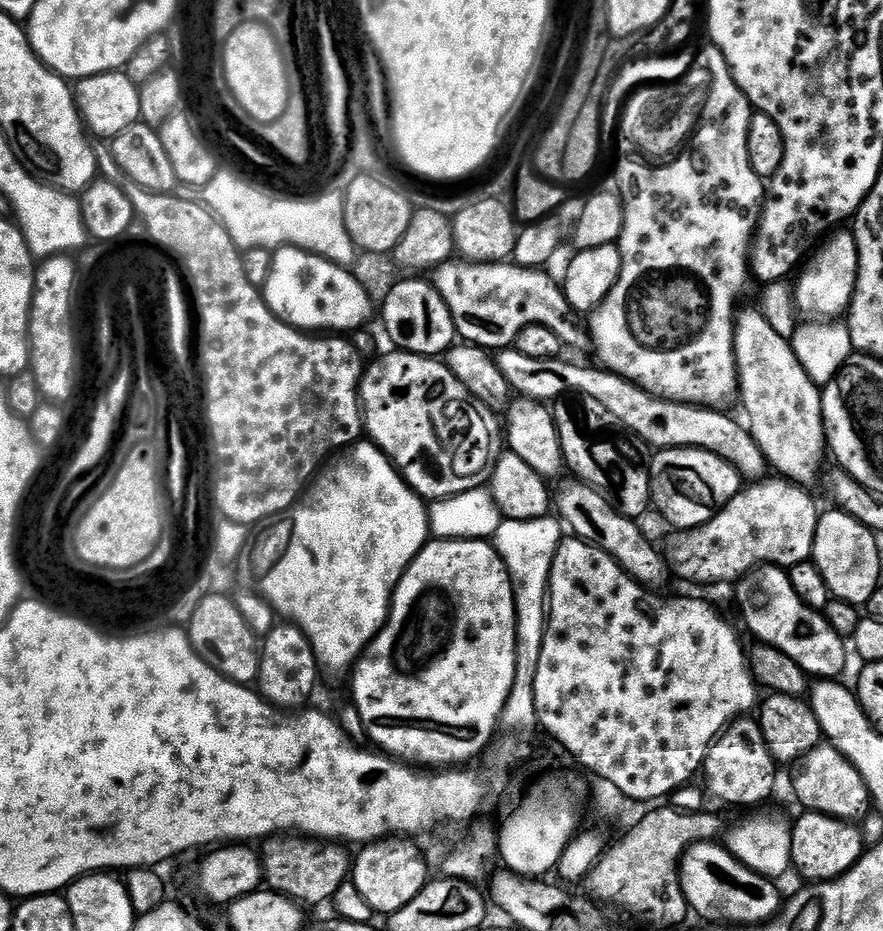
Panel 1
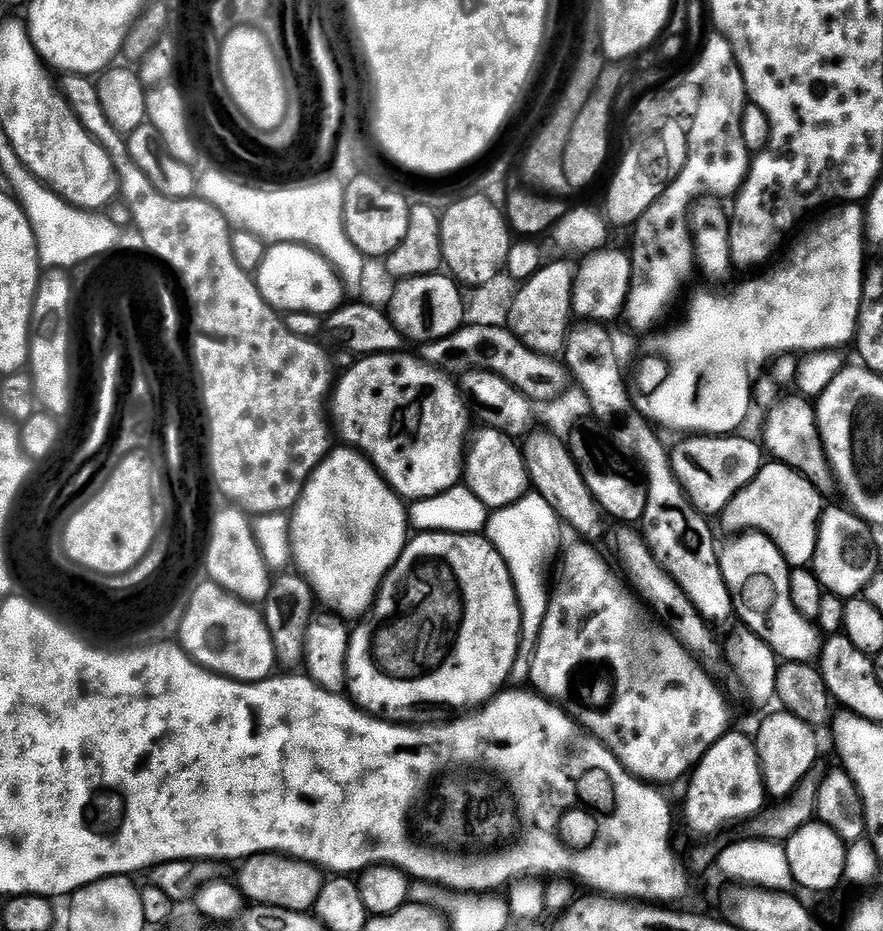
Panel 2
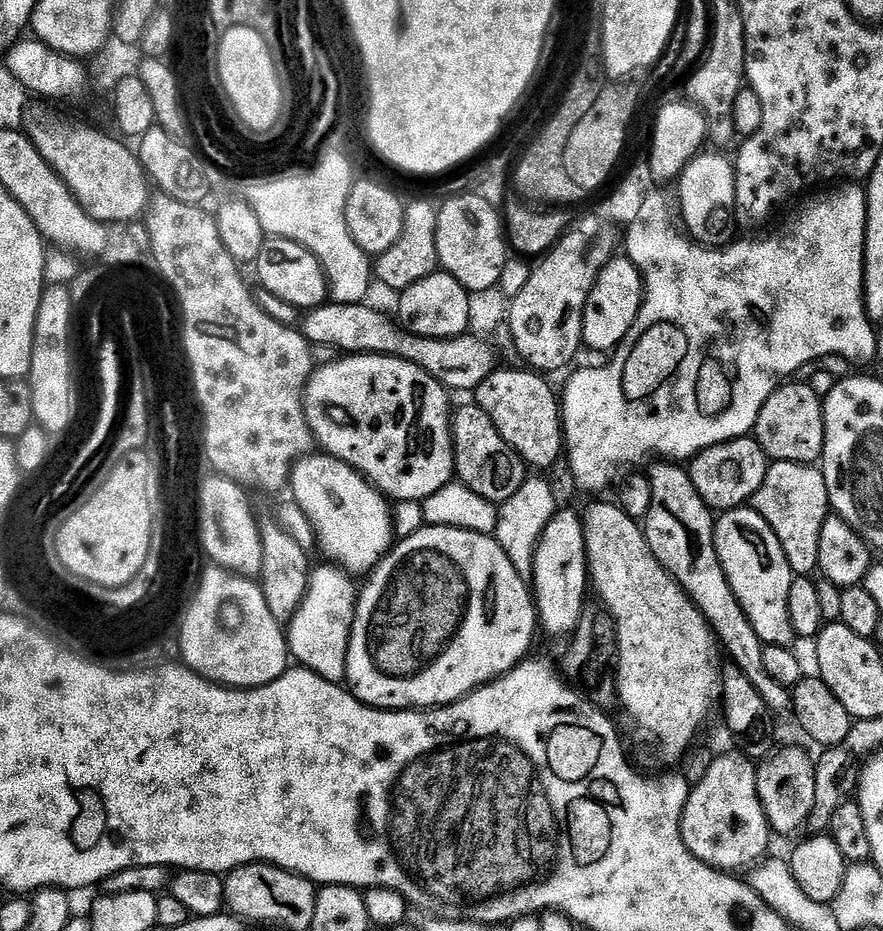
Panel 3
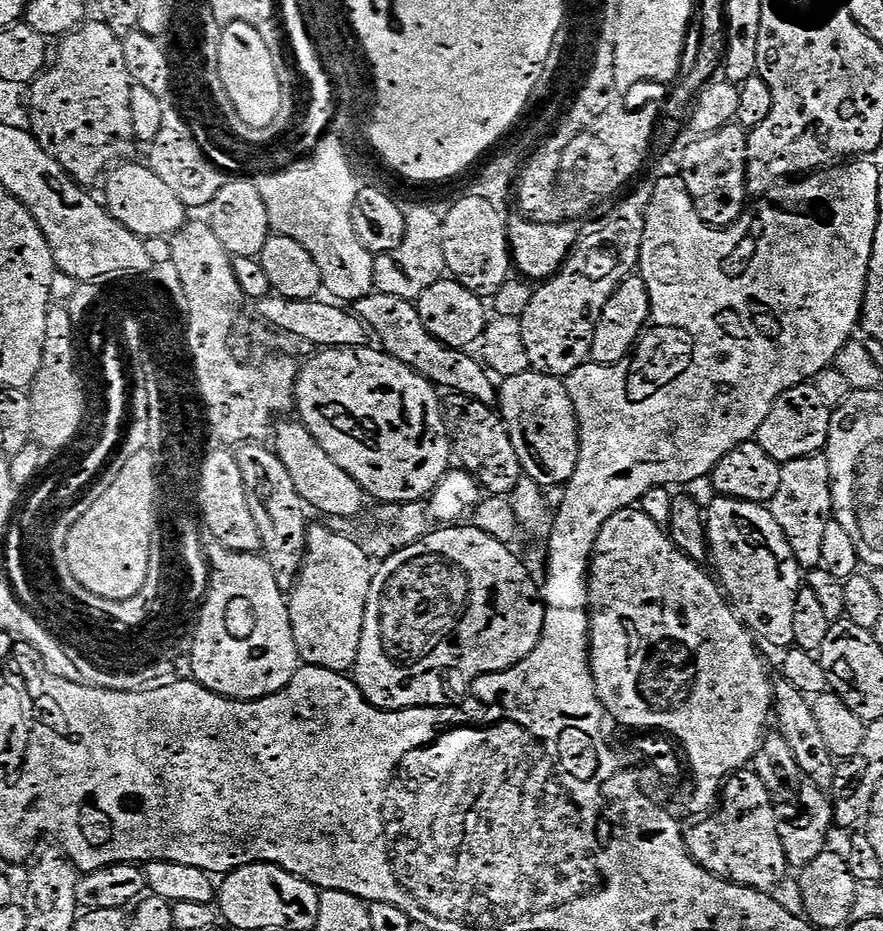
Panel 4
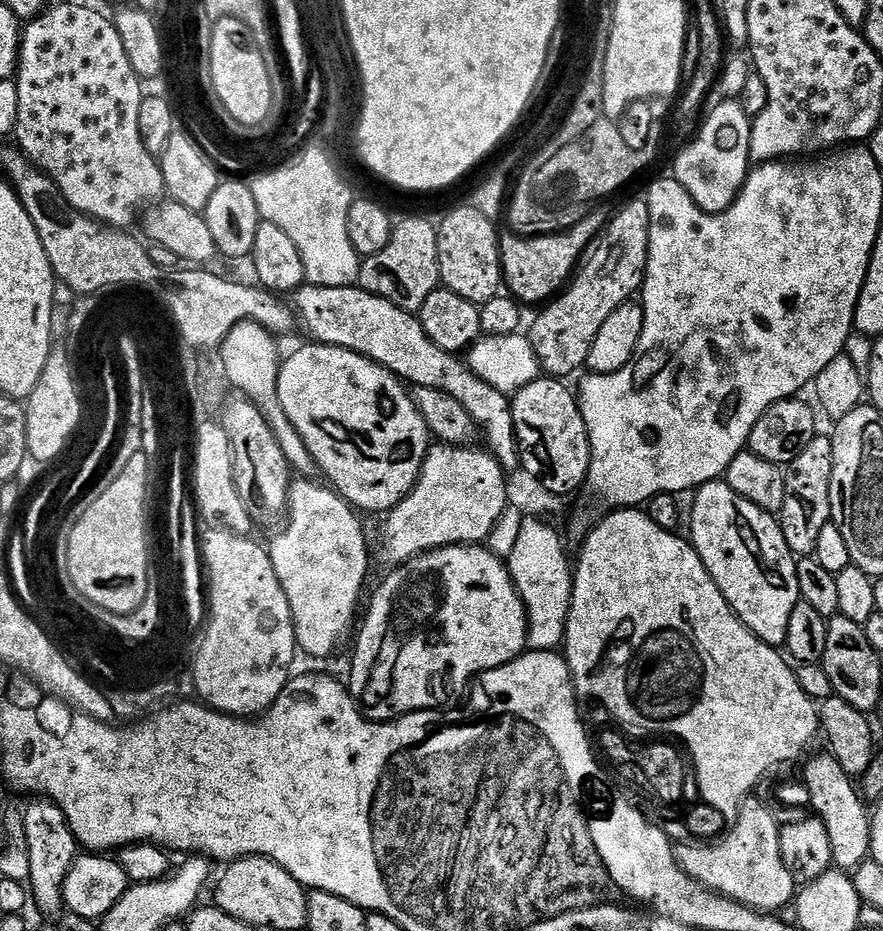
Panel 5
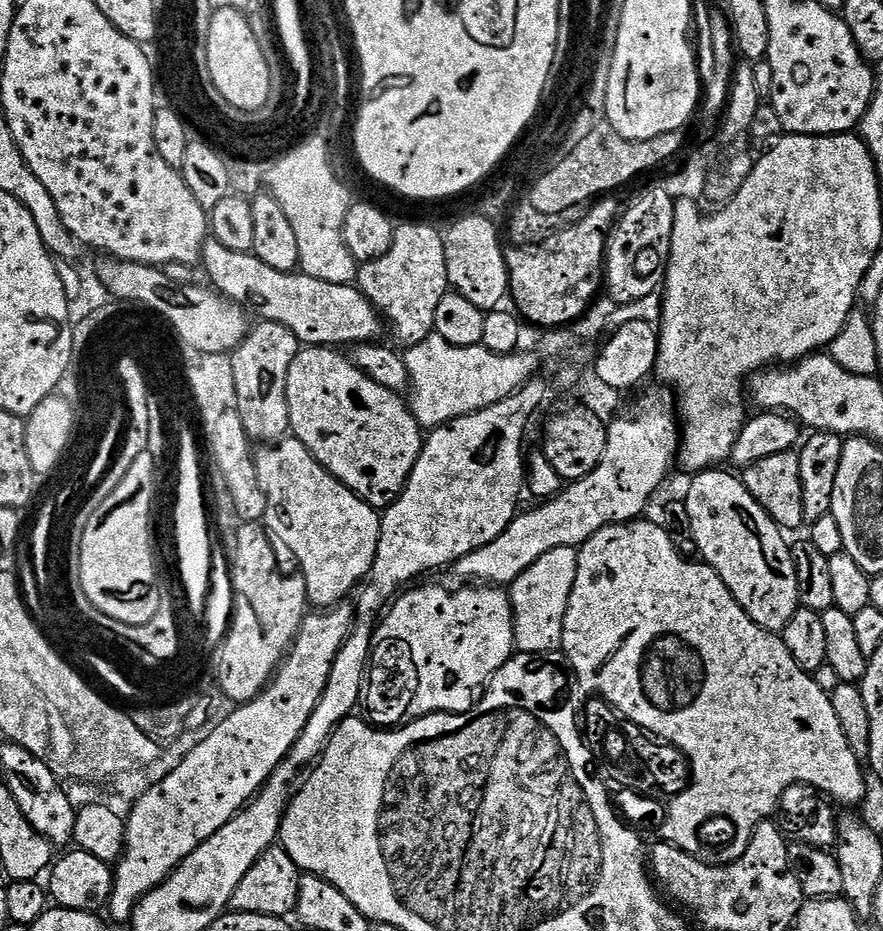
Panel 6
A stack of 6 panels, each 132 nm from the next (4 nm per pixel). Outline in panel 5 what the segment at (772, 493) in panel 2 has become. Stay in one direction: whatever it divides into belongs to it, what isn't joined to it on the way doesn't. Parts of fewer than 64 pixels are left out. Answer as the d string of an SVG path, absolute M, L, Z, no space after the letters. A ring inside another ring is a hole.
M817 434L810 446L806 446L806 450L802 450L802 454L798 454L798 458L790 465L790 471L786 476L786 502L778 514L778 519L786 542L797 557L808 558L815 553L819 535L833 519L834 509L830 498L833 470L834 450L832 437L828 434Z

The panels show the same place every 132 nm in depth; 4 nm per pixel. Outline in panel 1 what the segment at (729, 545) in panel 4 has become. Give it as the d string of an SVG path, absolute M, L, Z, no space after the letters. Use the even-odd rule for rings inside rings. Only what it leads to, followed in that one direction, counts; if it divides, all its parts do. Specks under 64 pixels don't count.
M757 566L741 576L735 588L744 624L757 636L757 641L790 654L790 658L794 658L794 662L798 662L798 666L802 666L813 677L839 677L839 672L848 664L845 637L839 636L817 609L808 608L802 598L794 594L794 586L785 569Z

